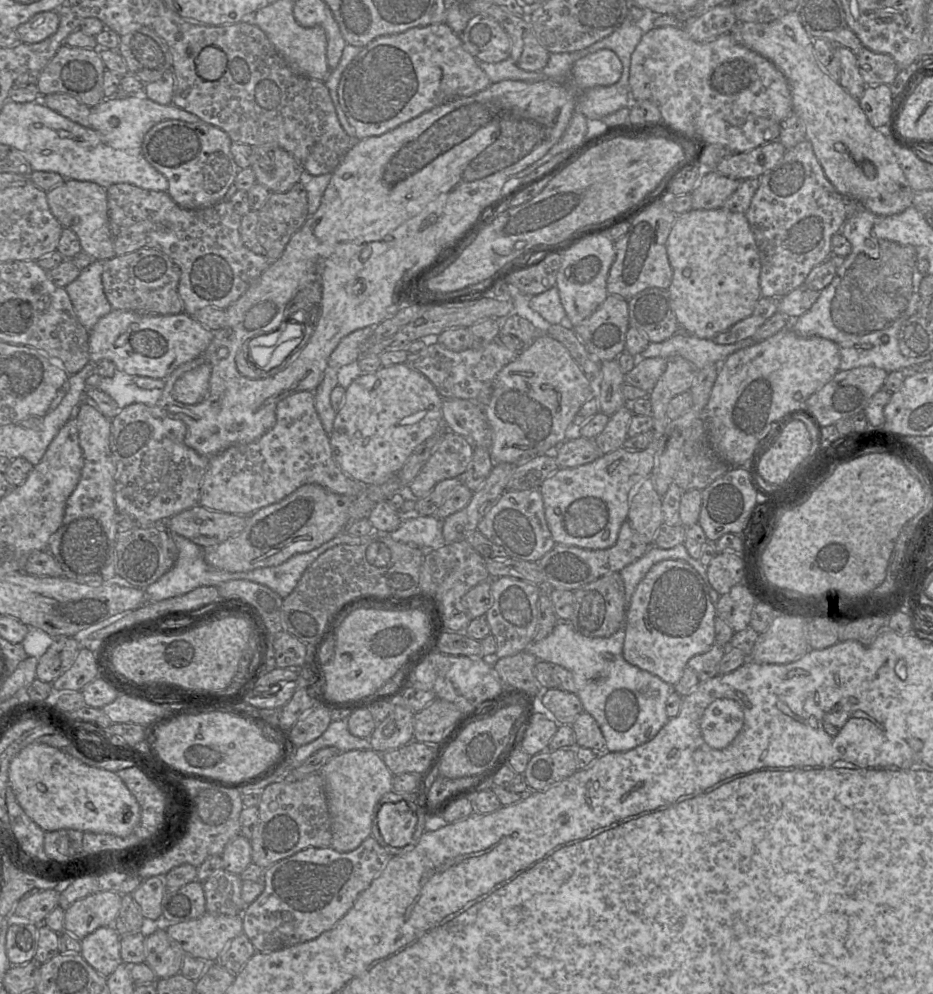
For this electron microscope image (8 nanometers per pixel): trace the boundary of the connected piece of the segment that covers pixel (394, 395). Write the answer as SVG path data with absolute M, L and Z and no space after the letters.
M405 363L396 364L393 366L381 367L375 372L369 374L361 374L346 388L344 402L342 407L337 412L334 419L333 431L329 436L330 445L332 448L332 457L335 460L338 467L349 477L360 482L364 485L379 485L383 484L391 477L395 476L399 470L402 468L404 463L407 461L408 457L411 455L413 450L432 436L437 430L443 426L442 418L442 403L443 399L438 393L435 386L431 381L426 378L422 373L409 368Z

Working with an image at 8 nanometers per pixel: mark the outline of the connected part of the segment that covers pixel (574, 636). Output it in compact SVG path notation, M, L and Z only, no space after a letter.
M558 621L550 634L526 649L538 660L560 665L572 673L583 710L596 720L605 739L605 750L612 752L628 751L656 736L669 719L666 702L673 690L673 686L658 676L624 659L624 638L625 625L609 637L587 637L577 632L569 621Z

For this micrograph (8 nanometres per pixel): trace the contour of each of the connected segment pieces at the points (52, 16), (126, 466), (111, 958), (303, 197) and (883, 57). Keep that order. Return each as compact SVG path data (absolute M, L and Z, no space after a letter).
M57 11L37 13L15 29L18 40L28 44L41 42L57 31L59 21Z
M135 403L111 419L111 450L115 473L115 504L120 515L133 517L140 527L161 525L176 514L199 505L200 488L210 457L198 454L185 442L186 425L177 419L155 417L150 407Z
M113 925L100 927L80 941L82 957L104 977L122 963L121 936Z
M301 182L286 192L270 193L264 206L258 211L257 237L259 244L266 250L270 263L280 258L291 237L308 218L307 192Z
M865 47L858 53L857 62L866 85L889 85L900 71L890 55L877 53Z

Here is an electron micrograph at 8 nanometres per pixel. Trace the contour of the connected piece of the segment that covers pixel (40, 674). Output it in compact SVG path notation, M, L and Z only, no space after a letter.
M53 637L54 641L47 651L38 659L36 678L40 681L52 683L61 674L67 671L75 661L81 648L80 641L74 637Z

